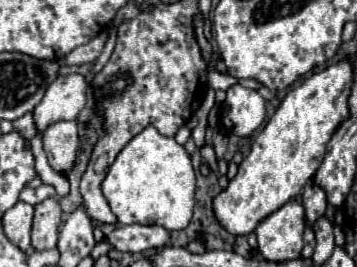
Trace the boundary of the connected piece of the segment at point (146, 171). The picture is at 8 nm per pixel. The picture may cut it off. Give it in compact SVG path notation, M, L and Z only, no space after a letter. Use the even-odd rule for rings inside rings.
M154 126L144 128L120 150L102 182L102 194L122 226L158 224L170 232L184 230L190 224L195 190L196 176L188 152L174 138L162 136Z

